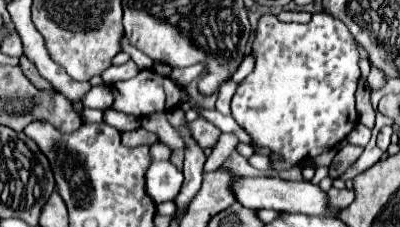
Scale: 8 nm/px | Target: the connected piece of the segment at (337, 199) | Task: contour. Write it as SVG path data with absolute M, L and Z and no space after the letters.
M335 188L327 190L327 202L331 202L331 206L339 206L339 210L347 208L353 200L355 200L353 190L347 190L347 188L345 190L335 190Z

